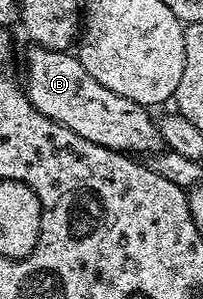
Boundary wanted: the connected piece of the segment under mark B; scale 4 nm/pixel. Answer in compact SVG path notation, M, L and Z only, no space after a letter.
M36 45L30 46L30 48L30 51L25 55L25 79L23 75L23 86L25 88L25 96L31 101L31 105L35 105L35 109L39 109L39 113L51 117L51 121L55 121L75 133L79 133L79 137L87 137L87 141L95 141L95 145L103 145L112 151L132 153L134 156L144 157L154 151L162 150L163 144L161 142L161 129L158 120L156 118L152 119L149 116L152 114L146 108L139 106L138 103L131 101L127 97L119 97L119 93L111 93L111 89L106 89L103 85L99 85L99 81L95 81L95 77L91 77L91 73L87 73L87 69L83 69L83 65L77 60L76 54L69 51L49 51L46 47Z

